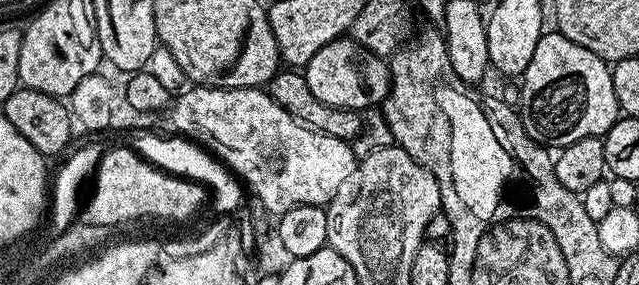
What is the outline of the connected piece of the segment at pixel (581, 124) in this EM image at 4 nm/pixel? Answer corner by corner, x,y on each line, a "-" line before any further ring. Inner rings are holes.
557,32
543,33
536,44
536,52
532,52
532,60
528,60
528,68
520,75
520,117
524,132
533,142
544,147
563,148
574,141
585,137
599,137
614,127
620,117
616,88
612,88
611,67
600,56
588,52
588,48
580,48
580,44
572,44
564,35

